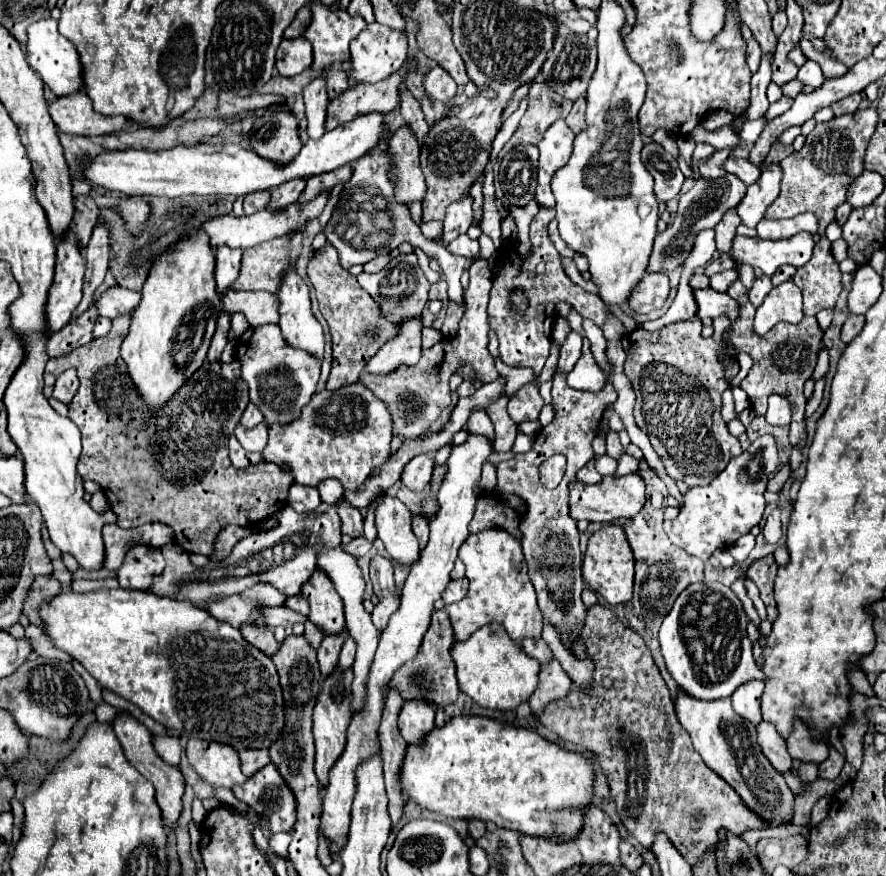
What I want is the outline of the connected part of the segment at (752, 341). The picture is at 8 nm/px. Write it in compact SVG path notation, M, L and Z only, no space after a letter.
M744 302L738 306L738 320L732 322L730 330L722 336L724 342L730 342L738 352L748 352L754 360L754 366L750 374L742 380L740 388L748 394L752 402L752 410L756 416L766 414L766 400L772 392L778 392L786 396L792 404L792 442L794 446L800 440L800 450L804 448L804 408L806 408L806 398L804 398L804 382L812 376L818 352L820 352L820 340L824 330L818 326L816 318L804 316L798 324L788 324L788 322L778 322L766 336L758 336L754 332L754 306L752 302Z

